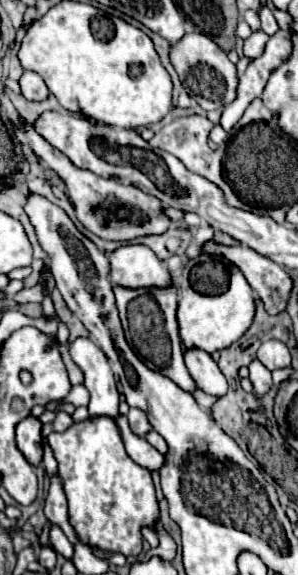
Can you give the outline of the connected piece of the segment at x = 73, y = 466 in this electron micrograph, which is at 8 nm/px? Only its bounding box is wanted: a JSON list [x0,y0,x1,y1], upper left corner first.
[49,416,159,556]

